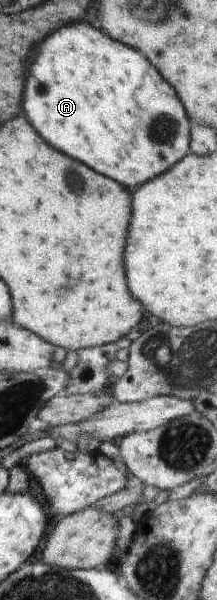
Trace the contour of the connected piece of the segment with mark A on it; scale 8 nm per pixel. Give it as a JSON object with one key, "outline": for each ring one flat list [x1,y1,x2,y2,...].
{"outline":[[75,20,72,23,65,24,62,28,58,28,57,31,46,36,31,50,28,60,24,63,24,68,26,77,22,95,22,115,27,118,32,128,41,136,41,139,44,139,44,142,48,143,53,149,58,149,72,159,78,159,101,175,124,185,130,191,166,172,190,153,192,124,178,95,176,95,176,91,161,77,159,71,144,53,132,49,118,40,111,39,102,30,94,29,84,20]]}

